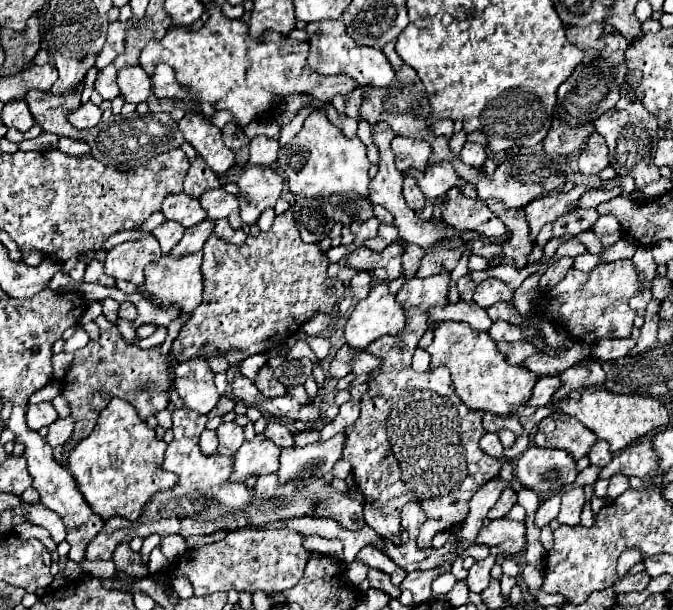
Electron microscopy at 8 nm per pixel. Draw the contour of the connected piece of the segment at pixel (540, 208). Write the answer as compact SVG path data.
M576 186L570 192L552 192L544 198L534 200L524 208L524 214L530 222L530 240L536 240L536 234L542 230L544 224L554 222L556 218L572 212L578 208L578 200L592 190L592 186Z

